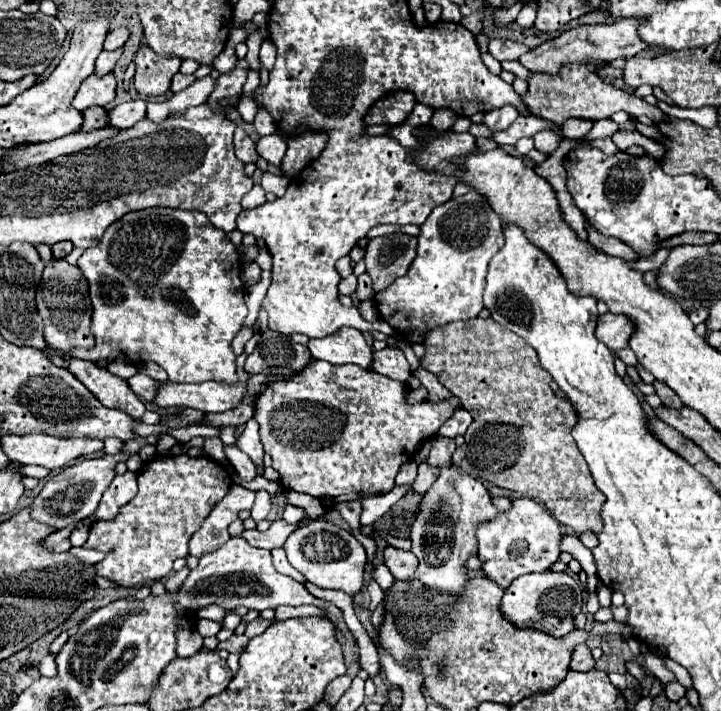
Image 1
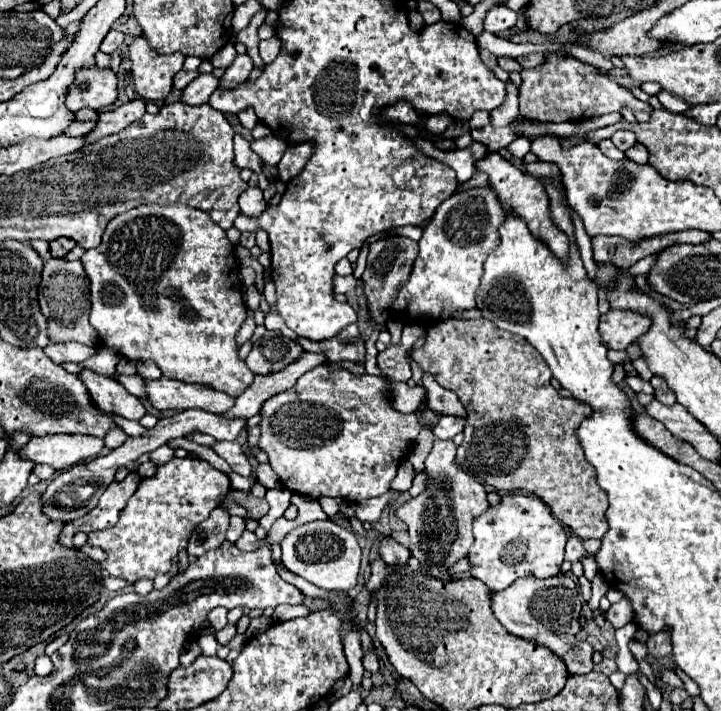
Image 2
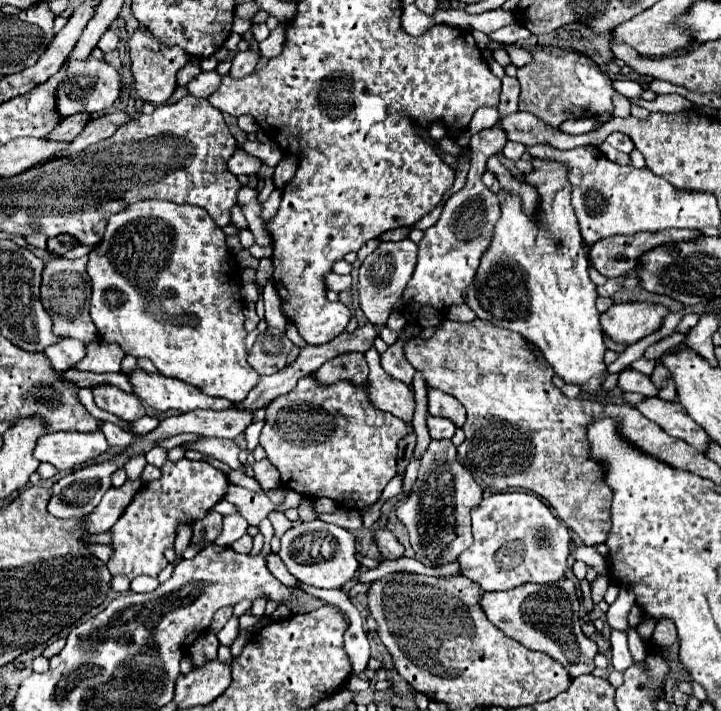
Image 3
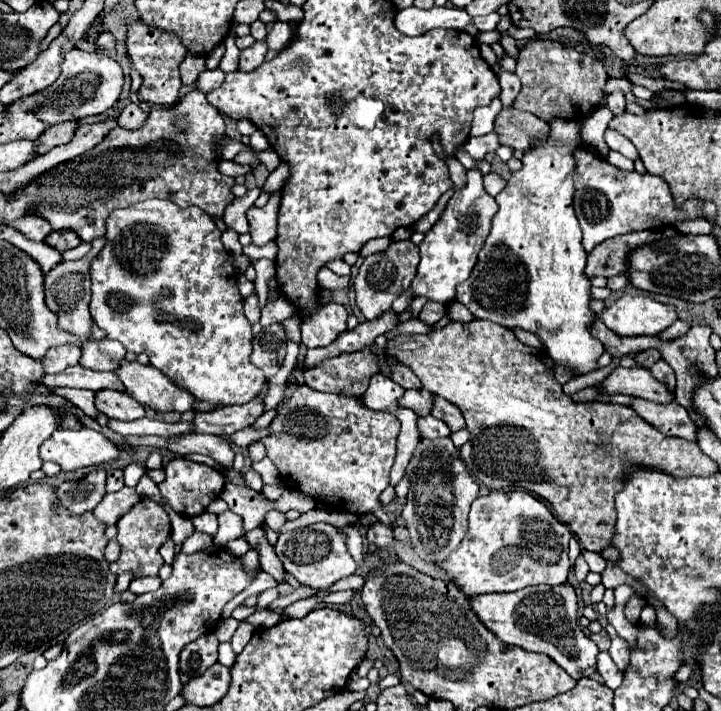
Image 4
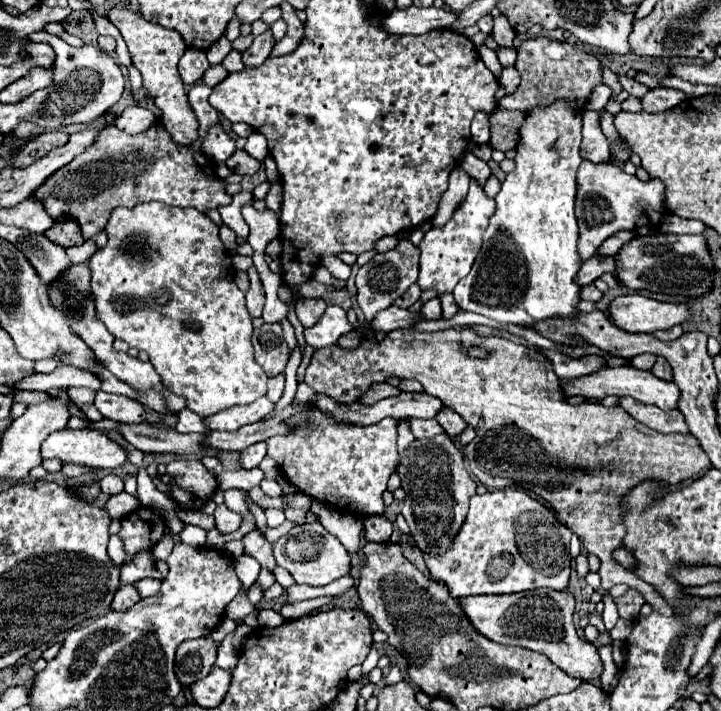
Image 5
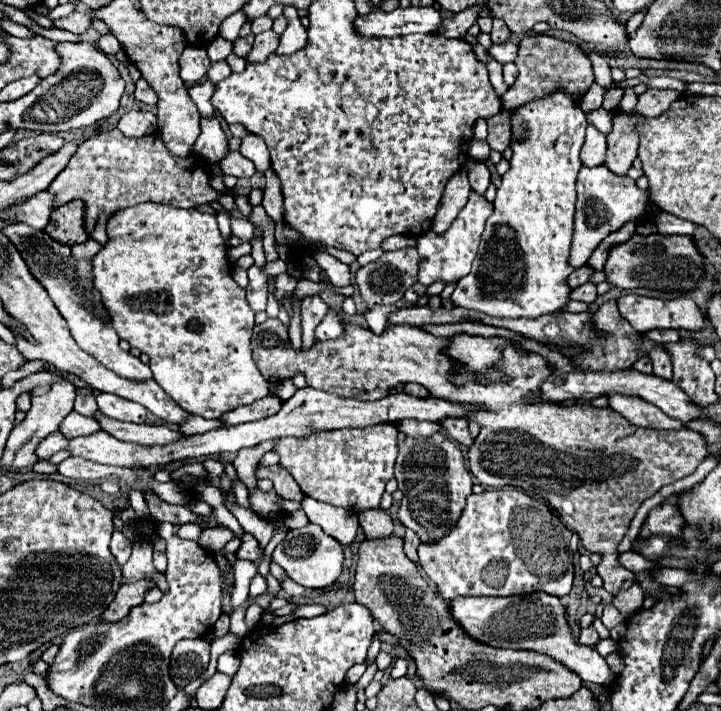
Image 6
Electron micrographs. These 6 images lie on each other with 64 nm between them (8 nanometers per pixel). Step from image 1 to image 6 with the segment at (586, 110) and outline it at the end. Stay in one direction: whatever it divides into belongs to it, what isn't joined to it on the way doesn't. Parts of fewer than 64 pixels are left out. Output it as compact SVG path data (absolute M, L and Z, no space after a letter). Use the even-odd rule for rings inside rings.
M528 34L520 40L516 66L520 74L516 78L516 84L502 96L504 110L514 110L520 104L526 104L538 96L548 96L556 88L566 88L574 100L580 100L594 82L588 56L574 42L558 40L546 34Z

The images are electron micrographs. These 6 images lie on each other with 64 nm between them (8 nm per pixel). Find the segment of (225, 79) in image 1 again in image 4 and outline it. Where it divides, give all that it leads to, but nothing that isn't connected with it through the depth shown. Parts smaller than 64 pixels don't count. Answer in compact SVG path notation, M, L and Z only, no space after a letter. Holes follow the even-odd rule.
M256 40L250 48L240 52L240 70L252 72L254 68L258 68L264 62L266 52L268 52L268 46L264 44L264 40Z

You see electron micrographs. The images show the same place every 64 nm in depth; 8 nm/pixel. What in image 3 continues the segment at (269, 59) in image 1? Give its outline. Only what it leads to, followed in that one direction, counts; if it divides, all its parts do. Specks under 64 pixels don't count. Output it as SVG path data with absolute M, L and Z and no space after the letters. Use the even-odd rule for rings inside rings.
M278 24L278 26L270 32L270 36L268 36L264 42L258 44L258 46L260 46L260 54L262 54L264 58L274 58L274 56L278 56L278 54L282 52L284 40L286 40L286 28L284 28L284 24Z

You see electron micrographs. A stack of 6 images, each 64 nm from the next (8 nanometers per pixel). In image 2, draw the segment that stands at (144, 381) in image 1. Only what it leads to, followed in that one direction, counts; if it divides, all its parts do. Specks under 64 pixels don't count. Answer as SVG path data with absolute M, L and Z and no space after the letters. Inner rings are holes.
M114 374L114 380L118 380L130 394L138 396L138 398L144 398L146 396L146 384L144 384L144 378L134 374L134 376L116 376Z

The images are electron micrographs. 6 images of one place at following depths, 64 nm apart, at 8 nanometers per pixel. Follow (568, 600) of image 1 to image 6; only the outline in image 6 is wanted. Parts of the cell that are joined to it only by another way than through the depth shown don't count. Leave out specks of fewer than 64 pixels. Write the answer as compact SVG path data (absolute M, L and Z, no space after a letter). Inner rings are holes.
M534 592L528 596L508 596L508 598L468 598L458 596L450 602L450 616L460 622L460 628L480 640L482 644L494 648L514 648L514 650L534 650L540 654L548 654L550 658L558 660L560 664L574 670L584 682L610 686L616 674L610 670L606 660L588 646L580 646L568 626L566 608L562 606L560 598Z

